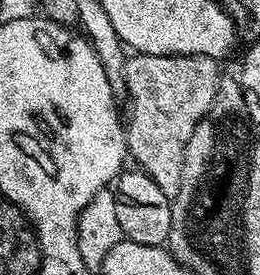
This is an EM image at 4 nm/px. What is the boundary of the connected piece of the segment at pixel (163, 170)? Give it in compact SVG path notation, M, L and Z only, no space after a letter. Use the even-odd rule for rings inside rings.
M135 53L133 56L127 57L126 60L126 89L125 97L130 97L130 118L125 119L124 125L126 128L126 148L131 159L135 158L139 162L137 164L140 170L147 174L156 186L160 188L164 196L168 199L173 199L180 192L180 180L184 172L184 148L188 144L188 140L192 136L192 132L196 128L196 124L200 124L200 120L212 108L212 100L216 100L216 88L218 87L218 79L220 77L219 59L209 58L207 54L169 54L168 56L152 56L151 54Z

